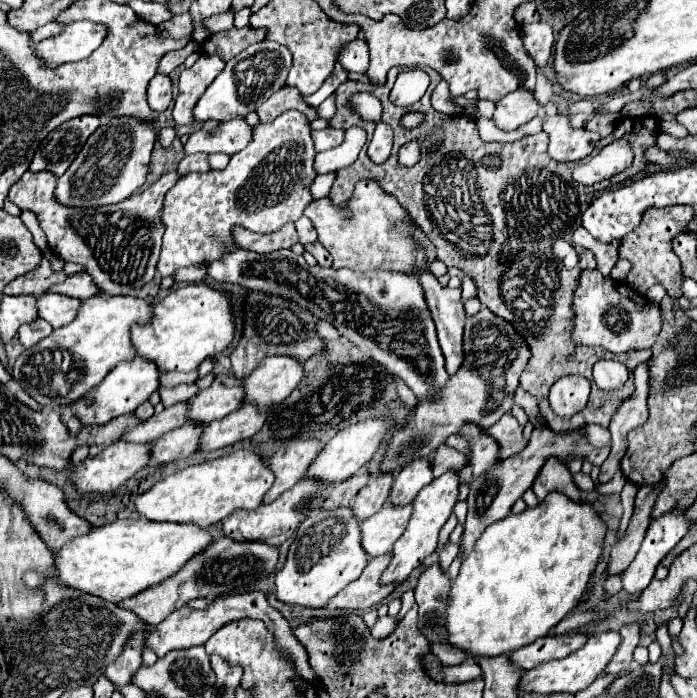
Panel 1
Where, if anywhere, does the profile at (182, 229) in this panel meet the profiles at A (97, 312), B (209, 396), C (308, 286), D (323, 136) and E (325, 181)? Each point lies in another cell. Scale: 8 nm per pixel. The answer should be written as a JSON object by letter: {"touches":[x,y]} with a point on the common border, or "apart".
{"A":"apart","B":"apart","C":{"touches":[221,254]},"D":{"touches":[313,142]},"E":{"touches":[310,187]}}

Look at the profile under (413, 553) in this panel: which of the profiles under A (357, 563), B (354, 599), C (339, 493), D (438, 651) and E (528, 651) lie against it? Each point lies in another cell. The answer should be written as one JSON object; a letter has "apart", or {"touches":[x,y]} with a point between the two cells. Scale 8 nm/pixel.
{"A":"apart","B":{"touches":[384,572]},"C":"apart","D":"apart","E":"apart"}

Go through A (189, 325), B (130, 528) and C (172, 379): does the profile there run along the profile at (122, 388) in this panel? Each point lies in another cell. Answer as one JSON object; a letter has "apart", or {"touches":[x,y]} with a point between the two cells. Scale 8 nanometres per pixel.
{"A":{"touches":[151,360]},"B":"apart","C":{"touches":[158,379]}}

